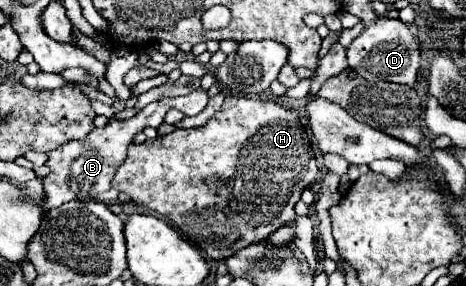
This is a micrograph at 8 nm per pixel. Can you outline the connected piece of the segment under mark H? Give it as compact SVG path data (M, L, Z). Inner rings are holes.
M227 95L221 109L203 125L203 127L195 127L195 129L175 129L169 135L157 137L157 139L147 139L141 145L129 145L129 157L125 159L125 163L117 169L117 175L113 177L113 189L123 191L131 197L131 201L135 201L137 205L143 205L149 211L155 211L159 215L163 215L165 219L169 219L171 223L175 223L175 227L181 231L181 235L185 239L189 239L191 243L195 243L201 251L205 251L205 255L209 255L211 259L227 259L233 253L245 249L251 243L261 243L265 241L265 237L269 237L269 233L277 231L283 225L293 225L295 223L295 203L301 199L301 191L305 187L309 187L315 179L317 179L317 161L315 161L315 153L311 147L311 139L303 127L303 123L299 121L299 113L289 111L281 105L277 105L275 101L263 101L263 99L251 99L251 97L235 97L235 95Z

